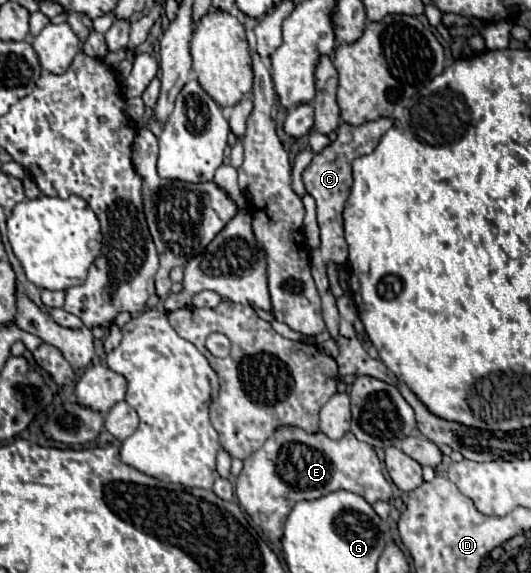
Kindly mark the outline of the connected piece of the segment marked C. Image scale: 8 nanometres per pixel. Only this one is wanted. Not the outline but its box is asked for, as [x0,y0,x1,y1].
[303,118,393,340]

